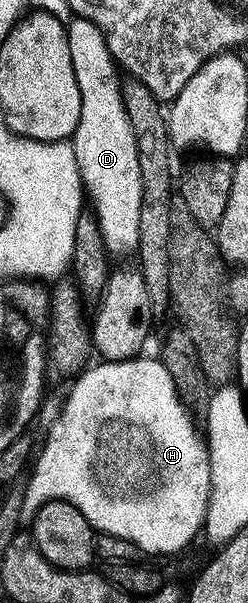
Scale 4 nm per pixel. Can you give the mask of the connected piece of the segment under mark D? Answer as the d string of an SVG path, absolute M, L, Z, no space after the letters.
M74 17L67 29L75 84L79 84L81 93L79 124L71 139L81 173L81 184L88 201L93 201L91 210L97 215L106 250L113 256L132 255L139 244L141 177L139 156L135 152L135 132L131 132L131 120L125 111L122 83L117 82L119 67L107 48L103 32L99 32L91 20Z

